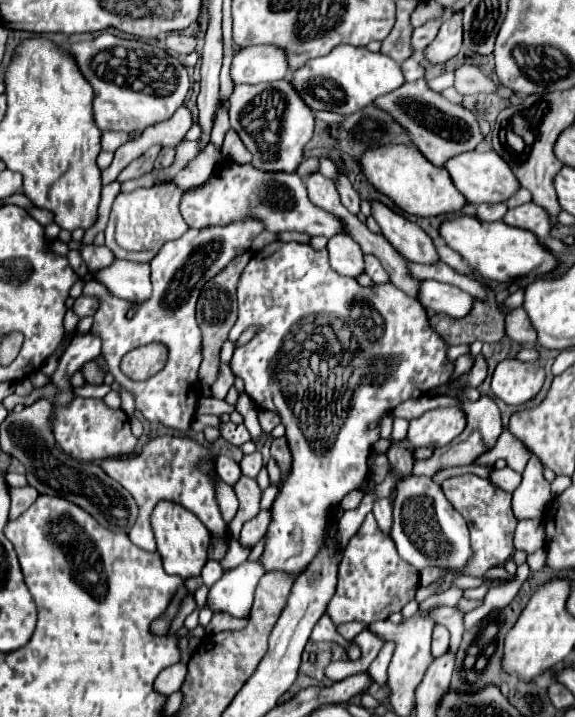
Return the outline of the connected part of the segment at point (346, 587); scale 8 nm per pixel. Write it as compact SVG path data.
M369 513L361 529L351 537L347 549L343 551L343 559L339 563L337 573L337 591L331 597L325 613L331 617L335 627L351 621L383 621L391 613L401 611L403 605L415 597L417 587L419 571L399 557L391 537L385 537L379 531L373 513Z

